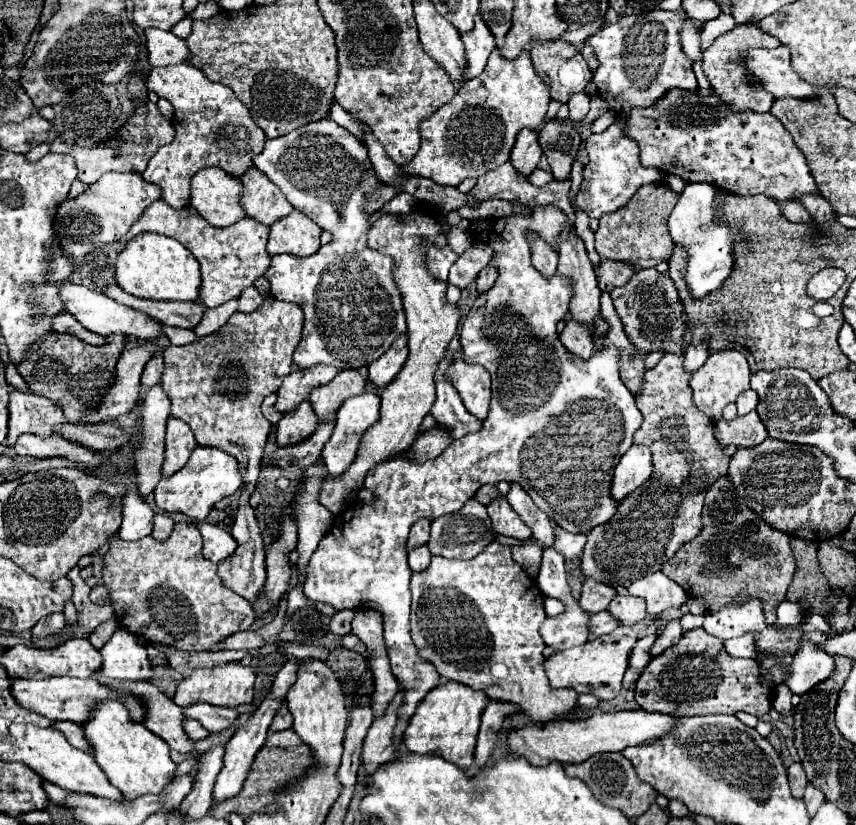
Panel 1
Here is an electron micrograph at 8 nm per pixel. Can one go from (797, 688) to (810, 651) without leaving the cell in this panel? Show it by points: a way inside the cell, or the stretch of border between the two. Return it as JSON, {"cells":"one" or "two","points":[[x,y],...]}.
{"cells":"one","points":[[801,670]]}

